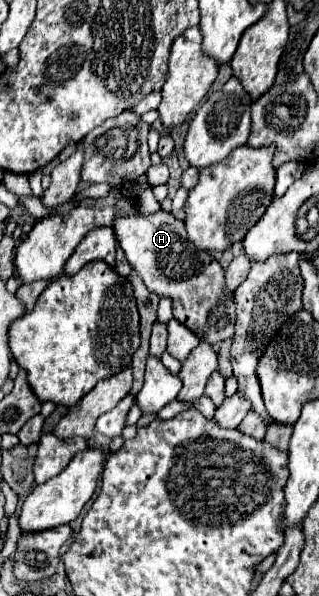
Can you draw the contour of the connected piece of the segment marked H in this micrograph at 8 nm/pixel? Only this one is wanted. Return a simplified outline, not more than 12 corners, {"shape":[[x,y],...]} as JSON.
{"shape":[[168,211],[116,219],[128,263],[212,345],[234,335],[224,269]]}

